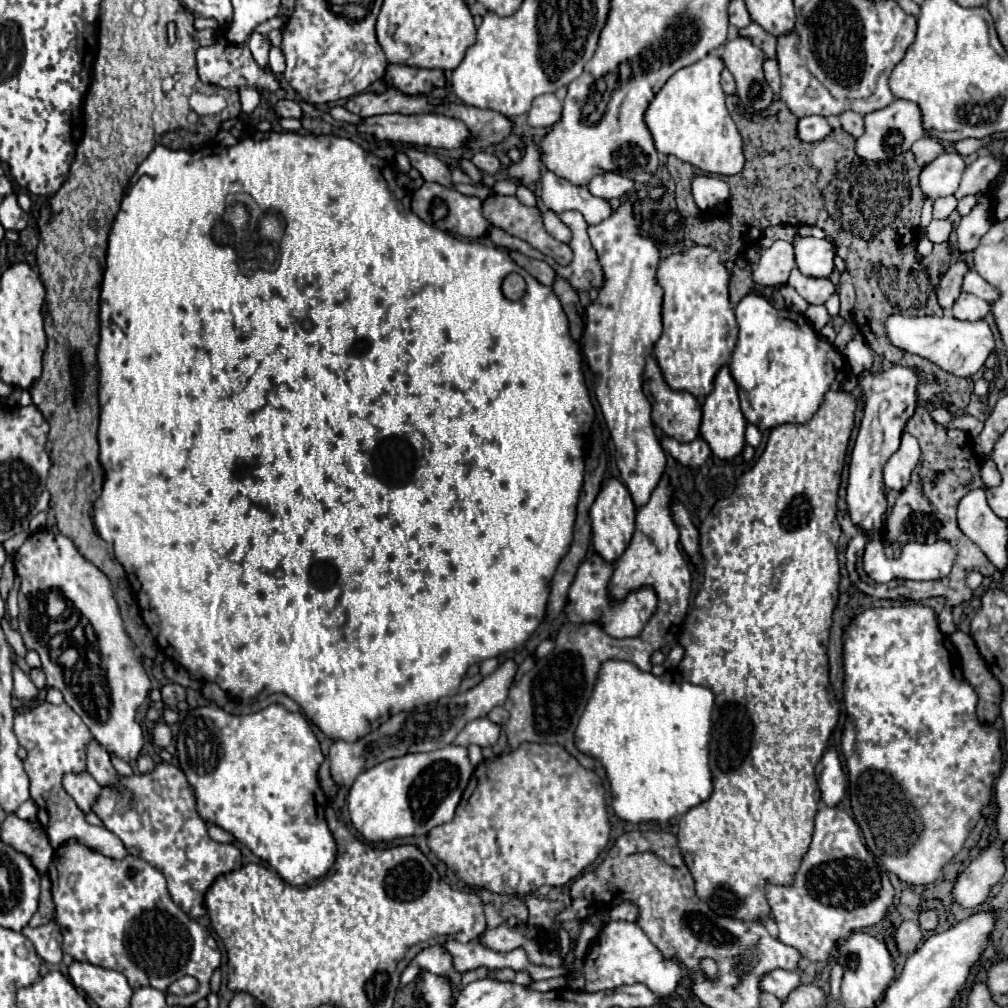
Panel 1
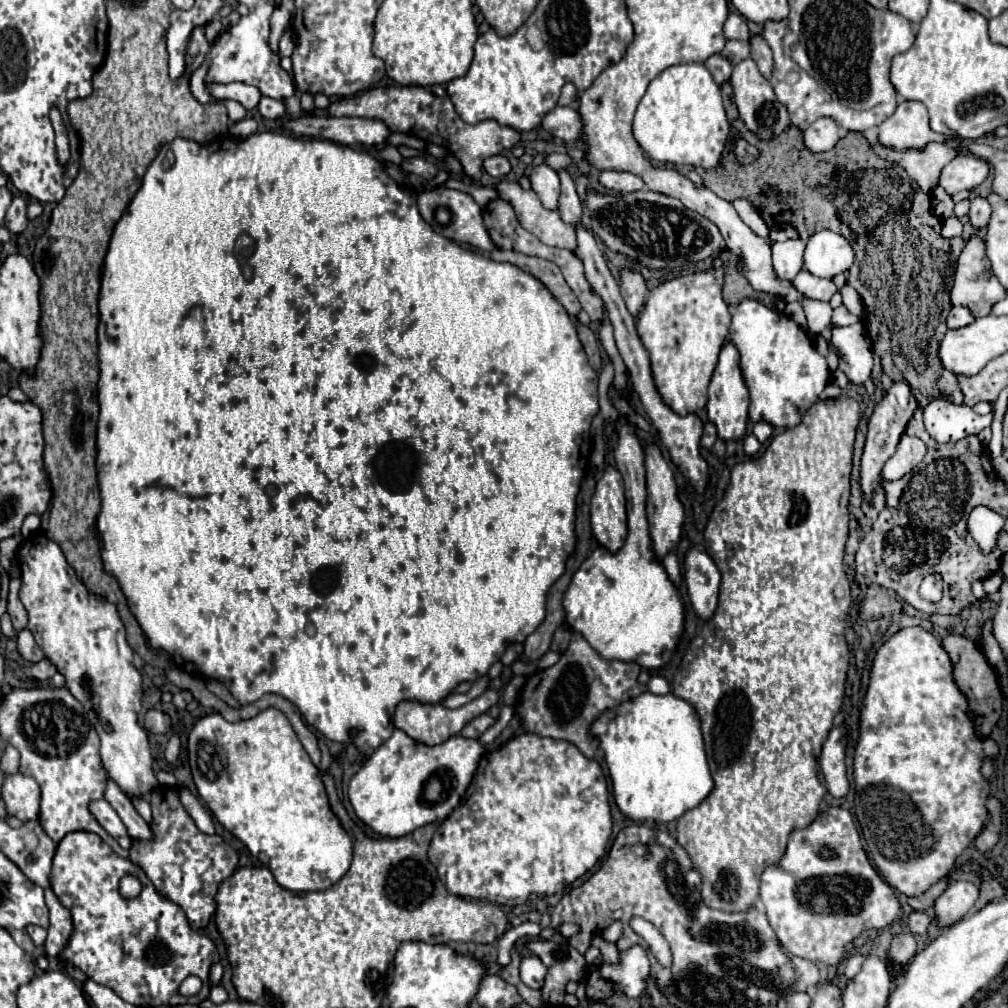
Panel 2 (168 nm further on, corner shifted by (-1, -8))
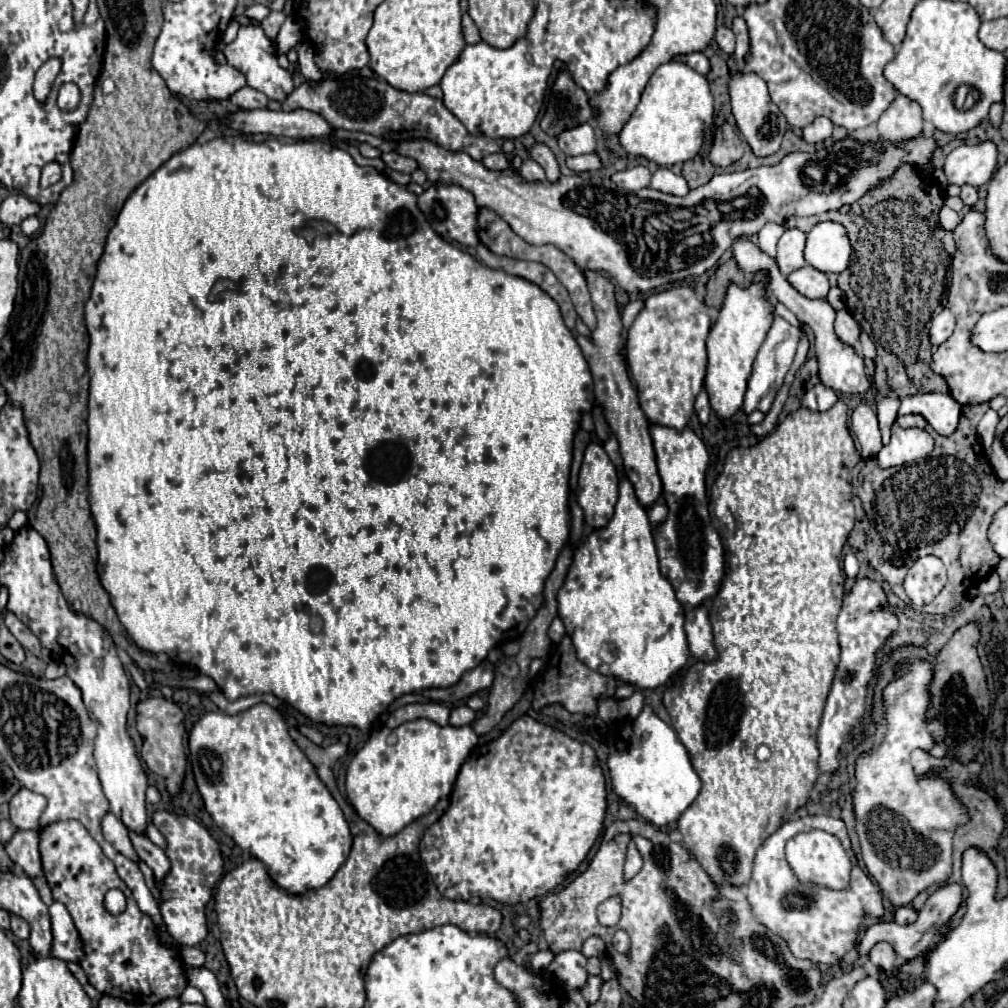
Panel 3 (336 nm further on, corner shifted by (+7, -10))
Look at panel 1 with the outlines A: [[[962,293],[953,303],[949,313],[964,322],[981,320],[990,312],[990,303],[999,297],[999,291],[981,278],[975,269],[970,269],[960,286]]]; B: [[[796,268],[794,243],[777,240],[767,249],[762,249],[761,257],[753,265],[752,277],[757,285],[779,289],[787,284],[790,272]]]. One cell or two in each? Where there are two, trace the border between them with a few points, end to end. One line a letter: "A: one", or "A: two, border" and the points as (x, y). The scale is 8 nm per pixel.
A: two, border (962, 293), (970, 292), (976, 294), (989, 303)
B: one

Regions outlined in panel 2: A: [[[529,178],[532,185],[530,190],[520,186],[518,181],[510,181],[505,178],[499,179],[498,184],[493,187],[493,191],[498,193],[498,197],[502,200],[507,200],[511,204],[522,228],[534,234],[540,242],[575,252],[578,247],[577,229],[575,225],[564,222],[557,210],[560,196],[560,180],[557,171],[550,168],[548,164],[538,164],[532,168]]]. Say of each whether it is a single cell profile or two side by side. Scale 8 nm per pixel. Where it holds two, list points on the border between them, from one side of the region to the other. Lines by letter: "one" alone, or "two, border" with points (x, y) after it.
A: two, border (531, 188), (542, 204), (549, 209), (556, 209)

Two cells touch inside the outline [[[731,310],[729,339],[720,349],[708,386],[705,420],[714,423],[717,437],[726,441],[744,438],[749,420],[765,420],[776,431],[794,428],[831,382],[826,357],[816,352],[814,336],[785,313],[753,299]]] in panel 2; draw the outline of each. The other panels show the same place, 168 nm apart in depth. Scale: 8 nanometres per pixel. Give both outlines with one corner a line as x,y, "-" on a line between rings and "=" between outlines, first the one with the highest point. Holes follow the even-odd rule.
753,299
743,300
741,304
737,304
731,310
728,340
734,342
738,349
742,372
750,393
749,420
754,423
765,420
775,427
776,431
794,428
802,421
805,411
809,411
809,408
819,401
818,398
826,388
826,384
831,382
831,371
826,363
826,357
816,352
814,336
803,330
785,313
770,309
=
727,340
720,349
717,366
712,373
708,386
708,401
705,406
705,420
714,423
717,437
726,441
744,438
746,424
749,421
750,393
742,372
740,356
734,342

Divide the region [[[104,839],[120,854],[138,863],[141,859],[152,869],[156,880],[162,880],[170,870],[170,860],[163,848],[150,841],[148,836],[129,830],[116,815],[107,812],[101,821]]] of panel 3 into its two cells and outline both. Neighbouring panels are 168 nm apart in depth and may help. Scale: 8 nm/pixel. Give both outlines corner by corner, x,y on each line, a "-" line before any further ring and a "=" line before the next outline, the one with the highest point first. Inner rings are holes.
107,812
101,821
101,832
104,839
113,846
114,849
118,850
120,854
134,860
138,863
138,853
135,852
134,847
130,842
129,829
124,826
116,815
112,812
=
129,830
129,837
132,847
141,859
152,869
156,880
162,880
170,870
170,860
163,848
159,848
150,841
148,836

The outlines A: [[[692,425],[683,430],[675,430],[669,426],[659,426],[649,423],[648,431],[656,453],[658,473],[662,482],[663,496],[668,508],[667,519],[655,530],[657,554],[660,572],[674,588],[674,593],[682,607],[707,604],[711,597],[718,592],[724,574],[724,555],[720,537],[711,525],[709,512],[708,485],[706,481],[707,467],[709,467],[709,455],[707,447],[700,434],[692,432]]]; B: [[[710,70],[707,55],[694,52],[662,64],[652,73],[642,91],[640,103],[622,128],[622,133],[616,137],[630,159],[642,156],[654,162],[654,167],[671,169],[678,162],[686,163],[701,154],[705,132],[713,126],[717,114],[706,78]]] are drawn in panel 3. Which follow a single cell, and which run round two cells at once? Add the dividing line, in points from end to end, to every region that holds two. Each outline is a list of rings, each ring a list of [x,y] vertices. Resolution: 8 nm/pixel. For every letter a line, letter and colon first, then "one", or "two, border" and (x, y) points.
A: one
B: two, border (678, 60), (682, 60), (705, 77)

